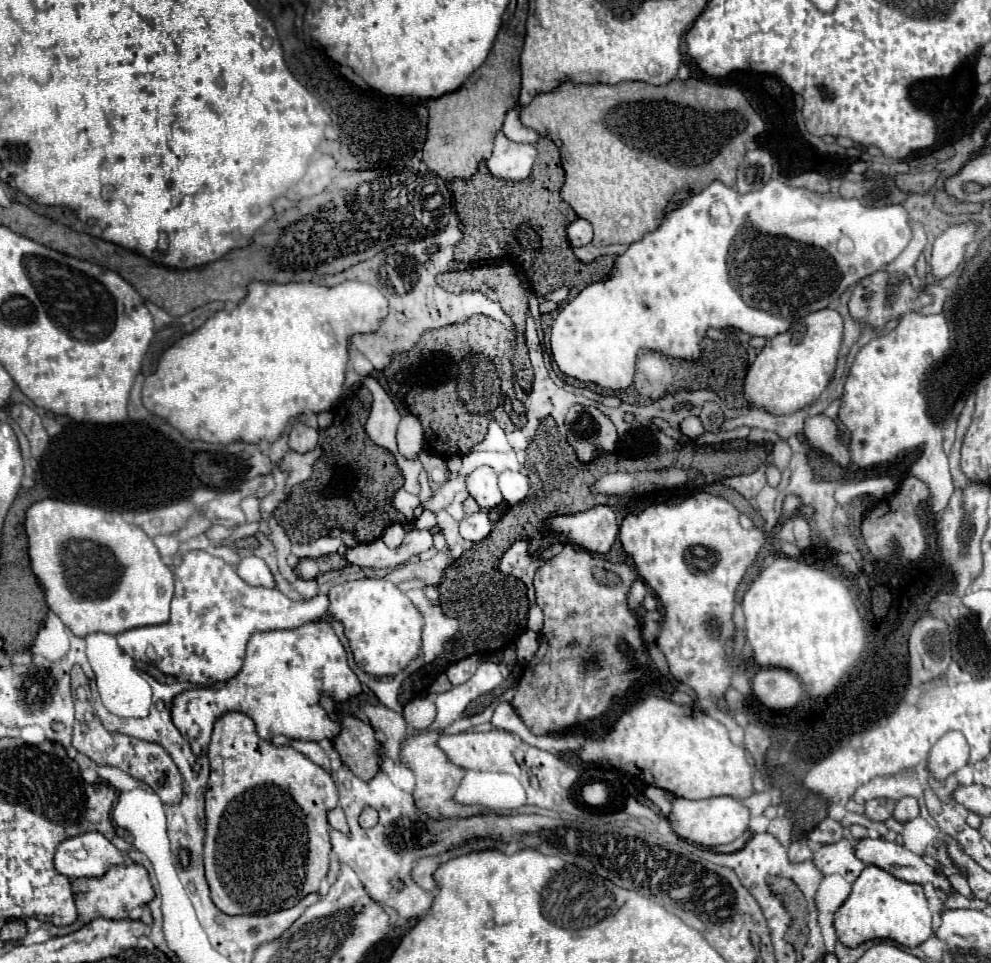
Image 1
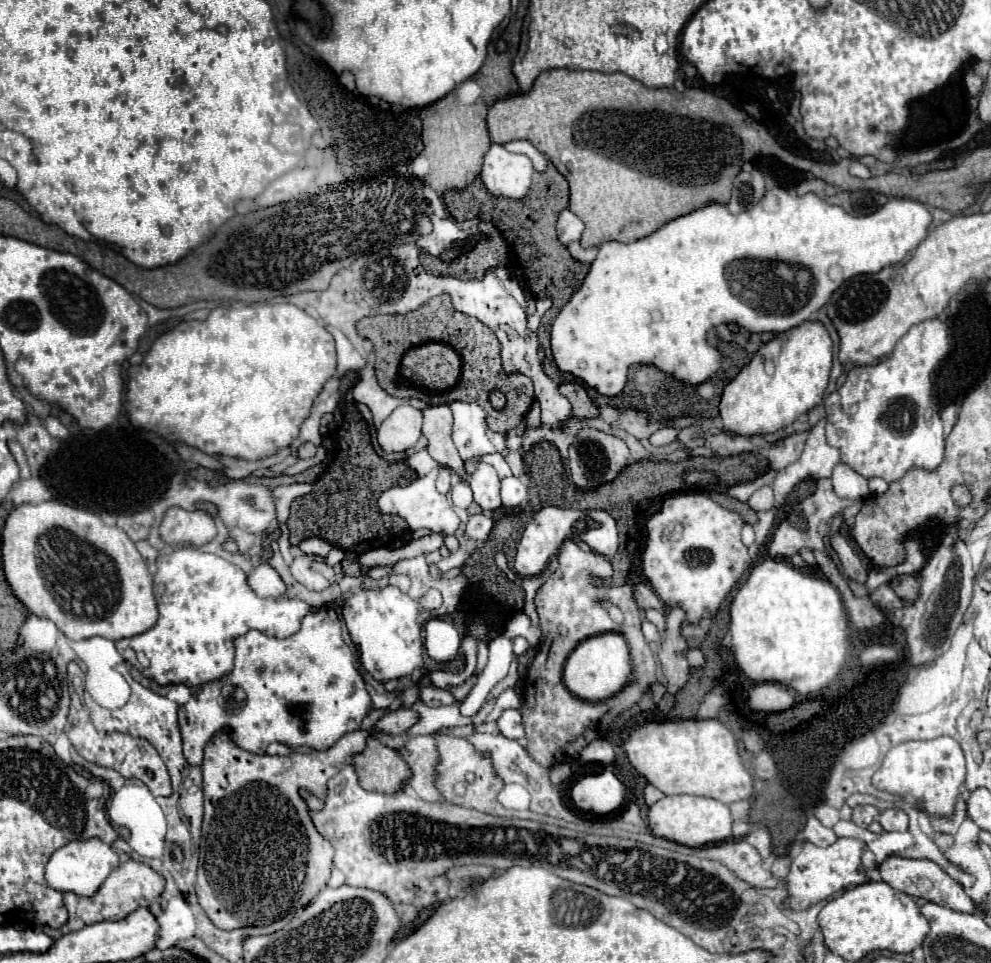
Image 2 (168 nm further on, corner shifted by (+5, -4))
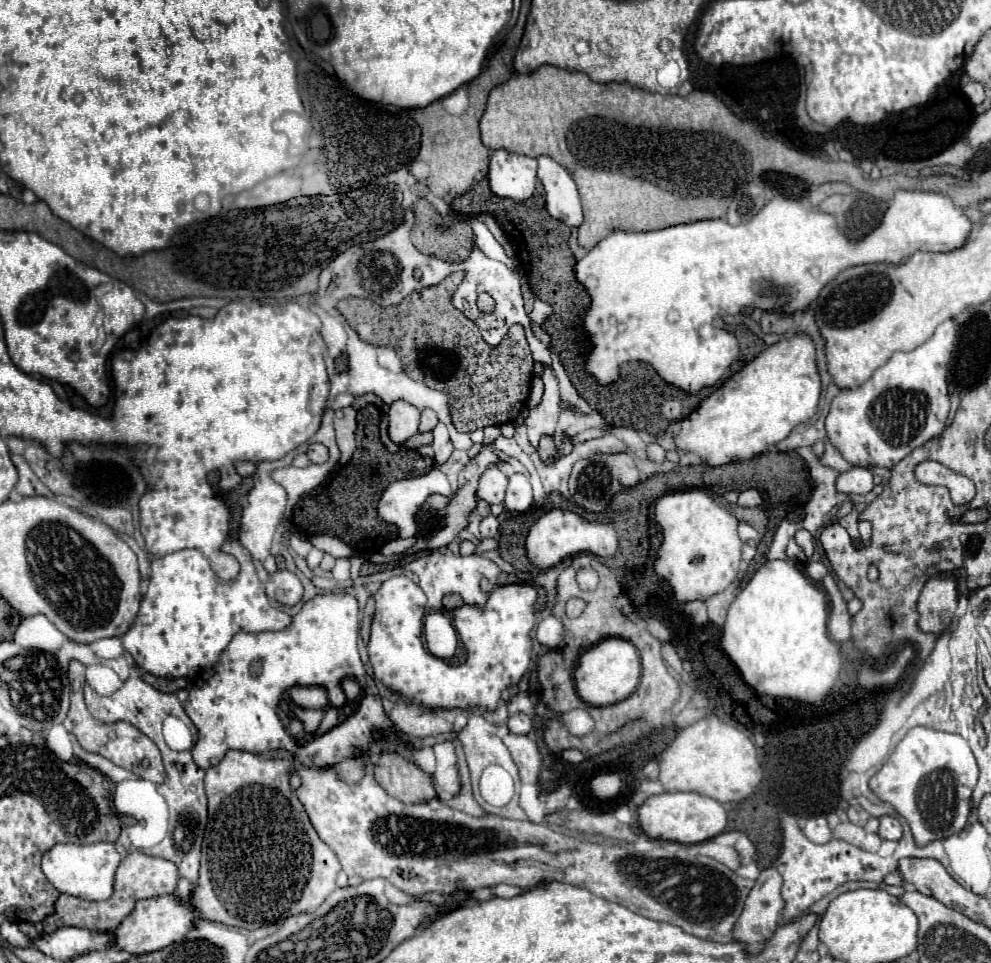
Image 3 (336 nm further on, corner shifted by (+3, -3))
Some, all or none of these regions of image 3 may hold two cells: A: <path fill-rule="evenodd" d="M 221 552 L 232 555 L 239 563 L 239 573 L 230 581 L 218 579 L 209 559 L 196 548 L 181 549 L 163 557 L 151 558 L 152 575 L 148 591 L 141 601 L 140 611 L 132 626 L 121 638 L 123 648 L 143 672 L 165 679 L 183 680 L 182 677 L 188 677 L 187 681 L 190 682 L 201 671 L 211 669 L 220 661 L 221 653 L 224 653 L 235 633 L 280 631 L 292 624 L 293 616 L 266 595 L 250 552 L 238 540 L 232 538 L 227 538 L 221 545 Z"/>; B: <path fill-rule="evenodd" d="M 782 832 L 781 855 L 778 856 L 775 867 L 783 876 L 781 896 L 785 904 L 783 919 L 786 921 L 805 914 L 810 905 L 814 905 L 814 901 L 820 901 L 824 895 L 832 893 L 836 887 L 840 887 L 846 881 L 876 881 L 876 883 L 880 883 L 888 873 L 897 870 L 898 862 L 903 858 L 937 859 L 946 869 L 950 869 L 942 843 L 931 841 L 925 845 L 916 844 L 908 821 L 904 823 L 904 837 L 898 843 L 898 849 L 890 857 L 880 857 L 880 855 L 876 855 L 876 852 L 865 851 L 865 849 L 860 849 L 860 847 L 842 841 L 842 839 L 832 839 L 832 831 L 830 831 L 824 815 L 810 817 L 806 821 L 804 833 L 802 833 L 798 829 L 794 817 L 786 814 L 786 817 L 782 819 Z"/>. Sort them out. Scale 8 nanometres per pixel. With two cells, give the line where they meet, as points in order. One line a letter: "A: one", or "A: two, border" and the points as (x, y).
A: one
B: two, border (803, 835), (817, 843), (831, 840)

